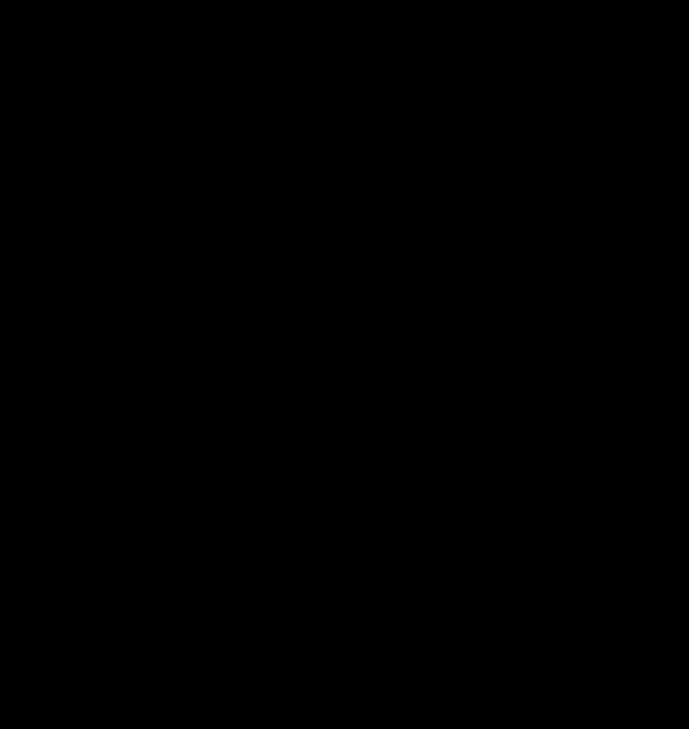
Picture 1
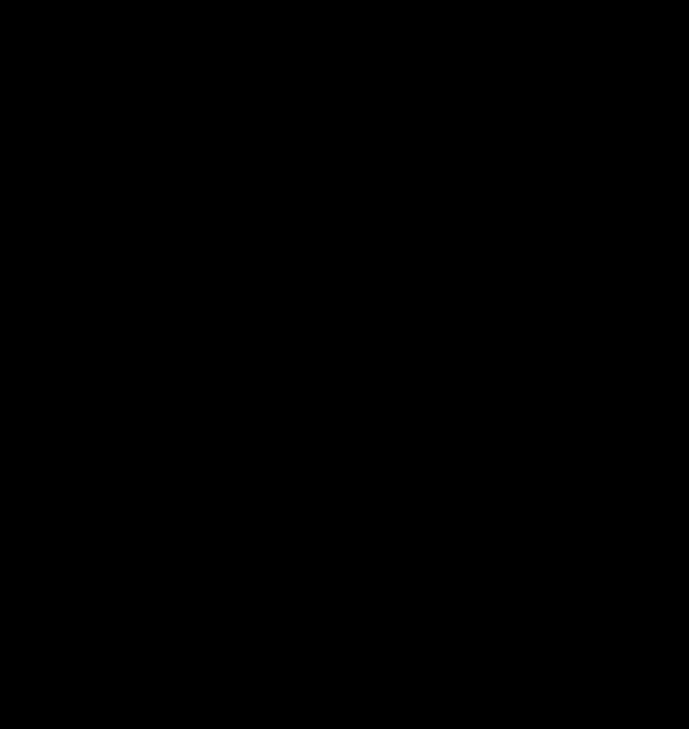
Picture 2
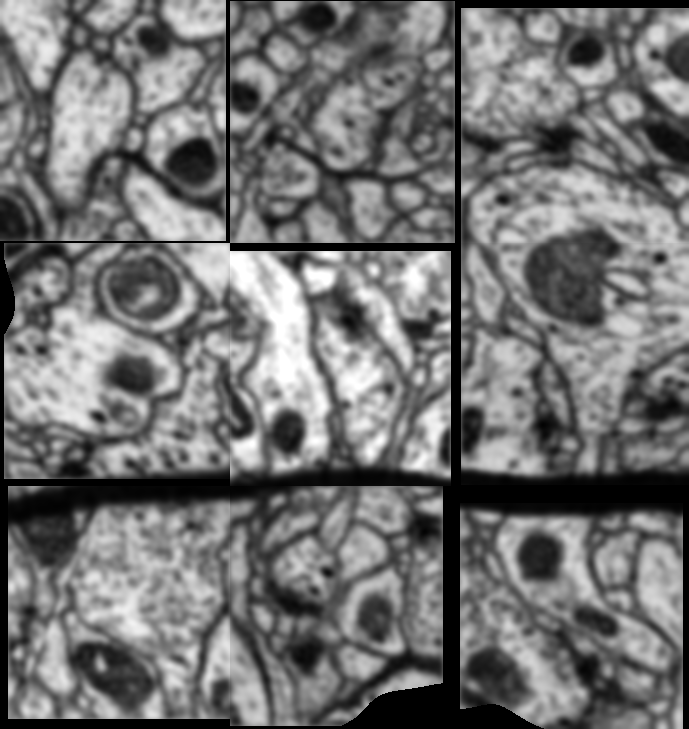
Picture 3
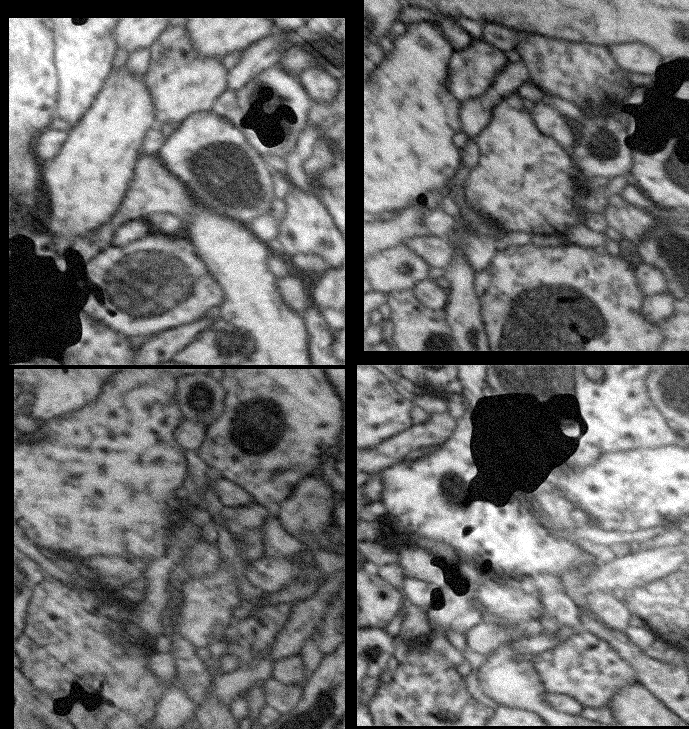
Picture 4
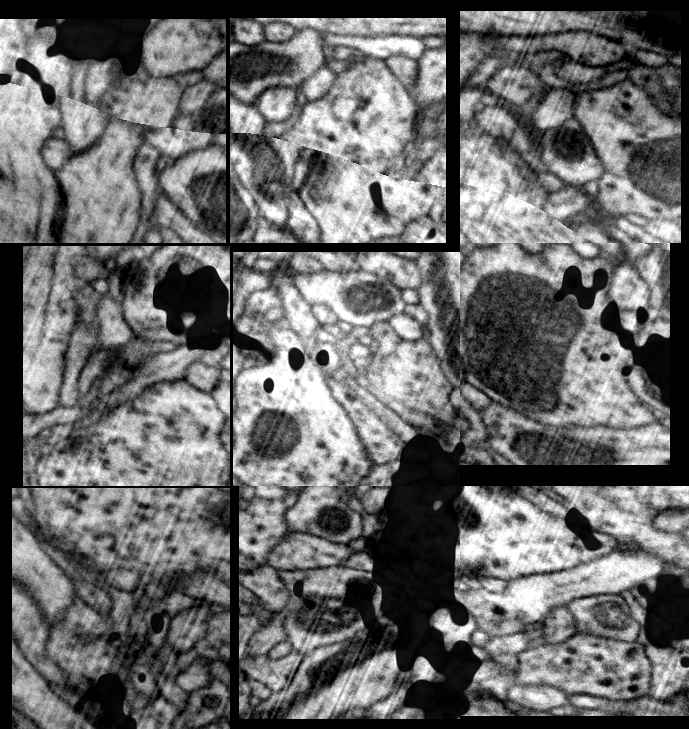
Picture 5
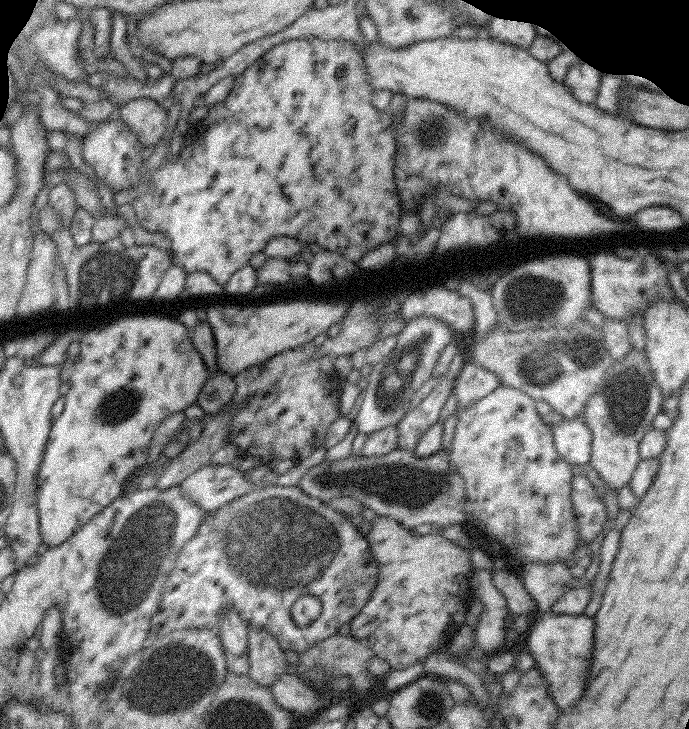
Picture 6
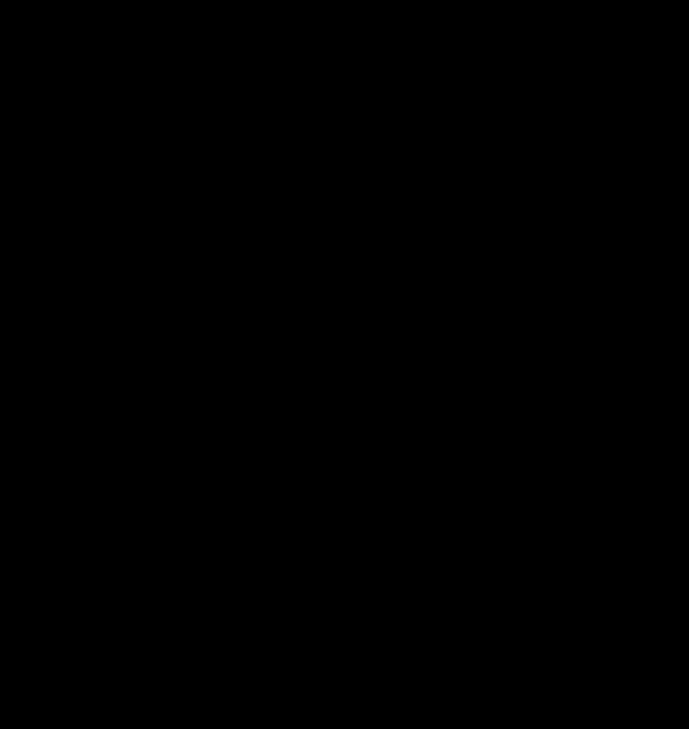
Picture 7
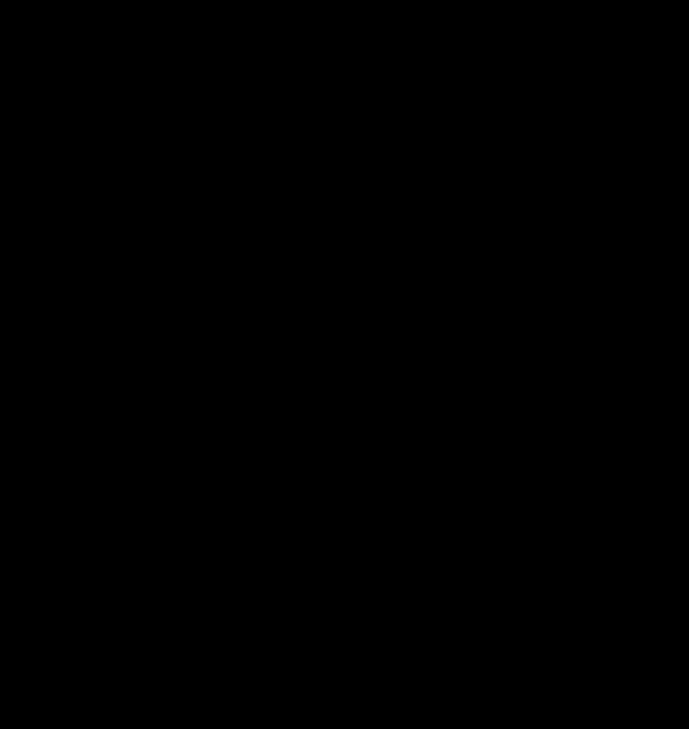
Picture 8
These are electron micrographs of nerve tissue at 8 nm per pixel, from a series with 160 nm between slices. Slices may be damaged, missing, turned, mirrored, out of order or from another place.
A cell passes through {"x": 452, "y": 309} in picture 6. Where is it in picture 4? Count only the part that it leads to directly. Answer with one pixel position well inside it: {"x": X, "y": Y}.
{"x": 376, "y": 413}

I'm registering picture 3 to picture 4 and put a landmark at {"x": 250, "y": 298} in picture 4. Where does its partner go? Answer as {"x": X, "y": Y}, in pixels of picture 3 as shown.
{"x": 234, "y": 265}

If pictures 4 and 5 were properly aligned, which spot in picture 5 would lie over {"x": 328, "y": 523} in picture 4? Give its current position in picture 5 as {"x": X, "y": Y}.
{"x": 338, "y": 515}

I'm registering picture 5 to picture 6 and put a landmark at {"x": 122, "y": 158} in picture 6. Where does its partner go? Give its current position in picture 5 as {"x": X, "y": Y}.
{"x": 208, "y": 653}

